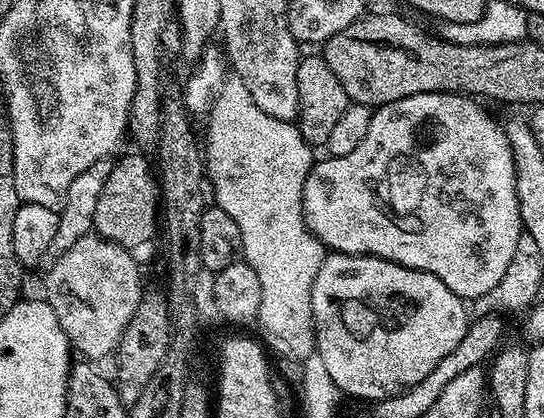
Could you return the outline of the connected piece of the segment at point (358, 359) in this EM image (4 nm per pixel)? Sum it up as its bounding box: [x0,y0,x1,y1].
[310,251,470,402]

